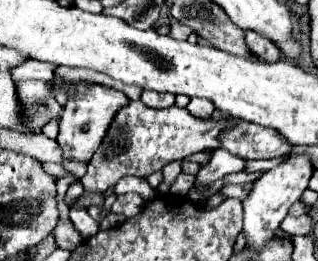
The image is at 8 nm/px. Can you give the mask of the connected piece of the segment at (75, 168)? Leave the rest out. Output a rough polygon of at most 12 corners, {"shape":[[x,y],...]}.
{"shape":[[88,80],[60,118],[64,166],[82,178],[128,98]]}

